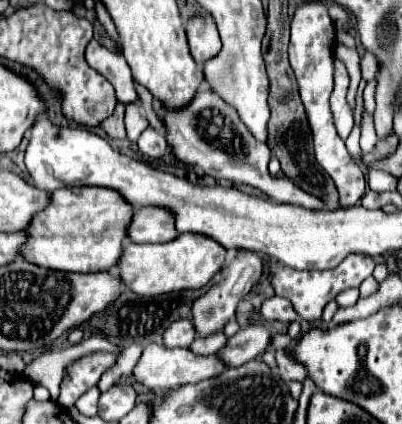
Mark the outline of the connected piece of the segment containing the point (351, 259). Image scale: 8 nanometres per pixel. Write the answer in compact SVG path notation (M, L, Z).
M352 253L333 271L297 271L297 269L289 269L289 267L271 265L269 273L271 273L271 285L275 289L275 295L289 299L293 303L293 309L297 311L297 315L311 323L311 321L321 319L325 305L329 301L333 301L337 297L337 293L341 293L349 287L359 287L361 281L373 273L373 269L375 269L375 261L369 255Z

